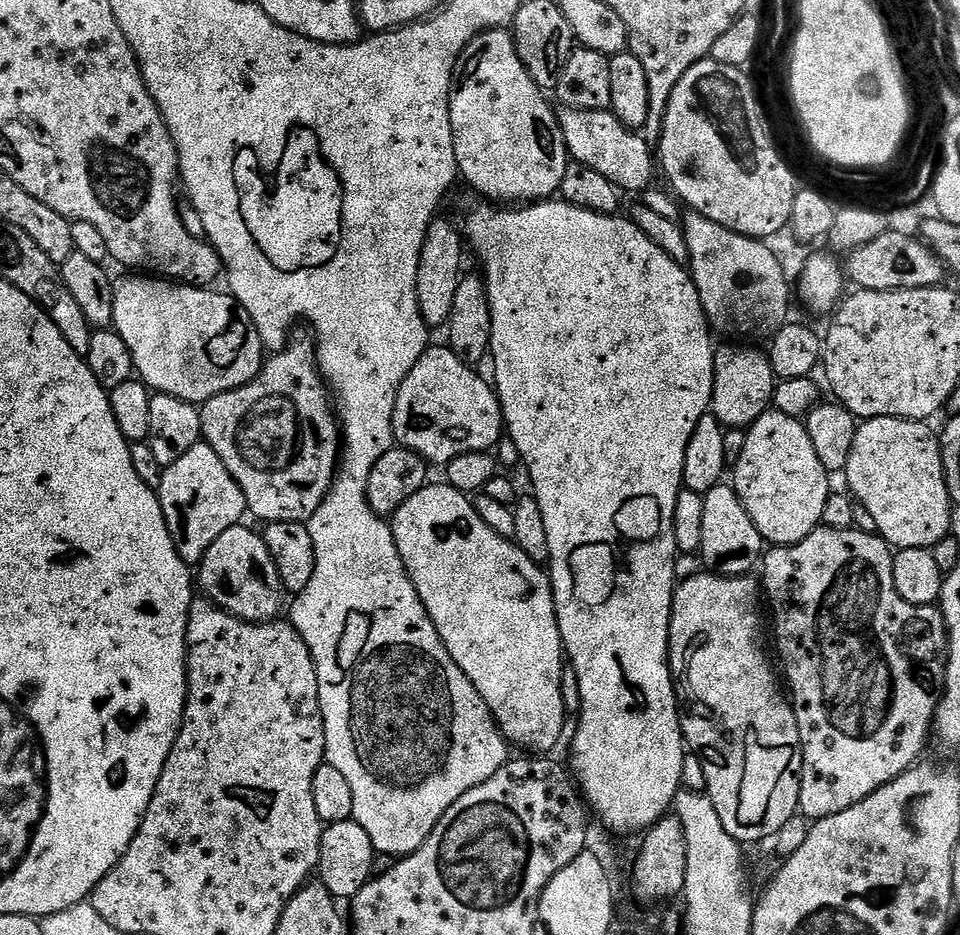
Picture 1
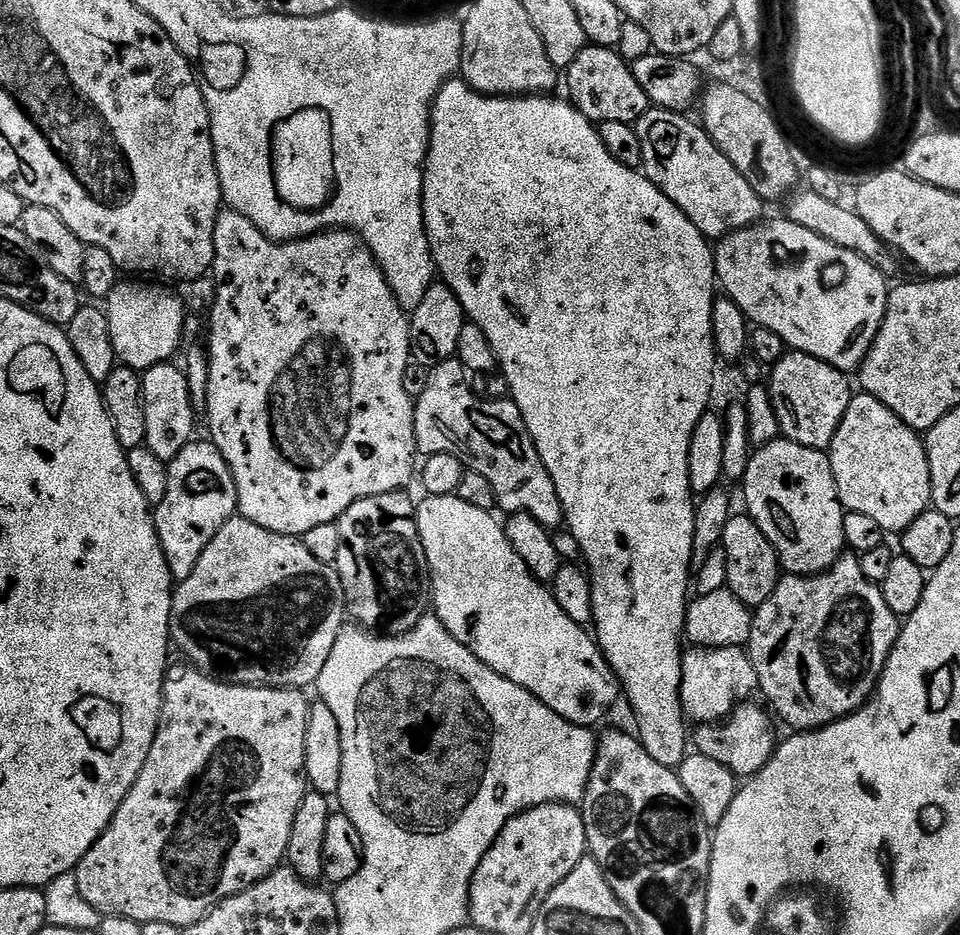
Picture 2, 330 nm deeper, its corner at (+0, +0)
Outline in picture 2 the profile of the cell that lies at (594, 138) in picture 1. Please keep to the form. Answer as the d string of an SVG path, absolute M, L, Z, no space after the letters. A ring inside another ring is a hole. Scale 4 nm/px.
M652 106L636 120L634 127L641 147L639 167L709 241L715 242L730 232L751 228L765 215L765 201L760 199L754 186L734 170L730 158L714 146L703 127L695 119L687 120L686 117L684 112Z

